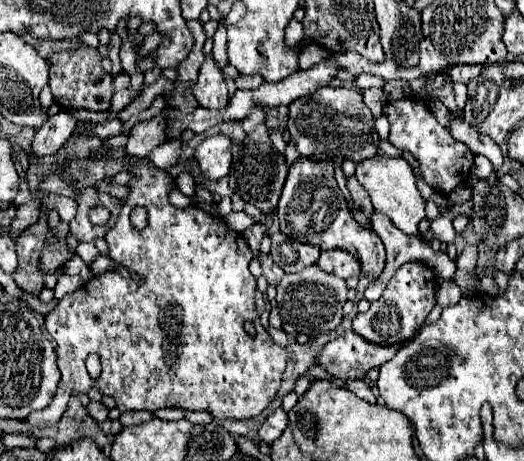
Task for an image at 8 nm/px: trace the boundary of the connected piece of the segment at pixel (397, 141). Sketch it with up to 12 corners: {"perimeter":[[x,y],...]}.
{"perimeter":[[415,98],[387,102],[389,140],[423,180],[449,194],[473,154]]}

